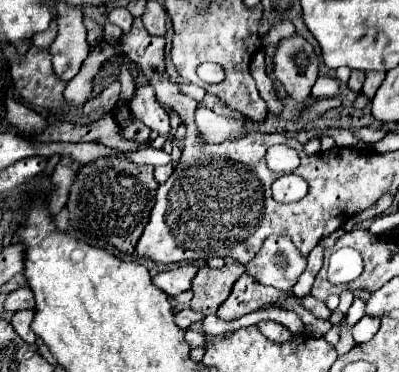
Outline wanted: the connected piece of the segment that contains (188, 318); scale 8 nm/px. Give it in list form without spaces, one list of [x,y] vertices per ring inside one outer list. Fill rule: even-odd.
[[[185,308],[185,310],[181,310],[181,312],[175,314],[175,322],[177,322],[177,326],[181,326],[183,330],[187,330],[193,322],[201,322],[203,318],[205,318],[203,314],[199,314],[199,312],[191,310],[191,308]]]

